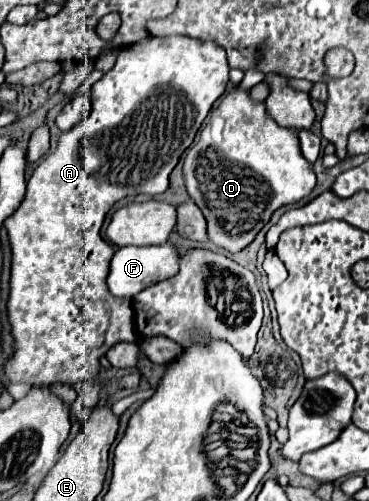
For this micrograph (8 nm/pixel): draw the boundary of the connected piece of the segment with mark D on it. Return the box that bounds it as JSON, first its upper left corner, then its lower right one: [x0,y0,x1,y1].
[183,85,315,255]

